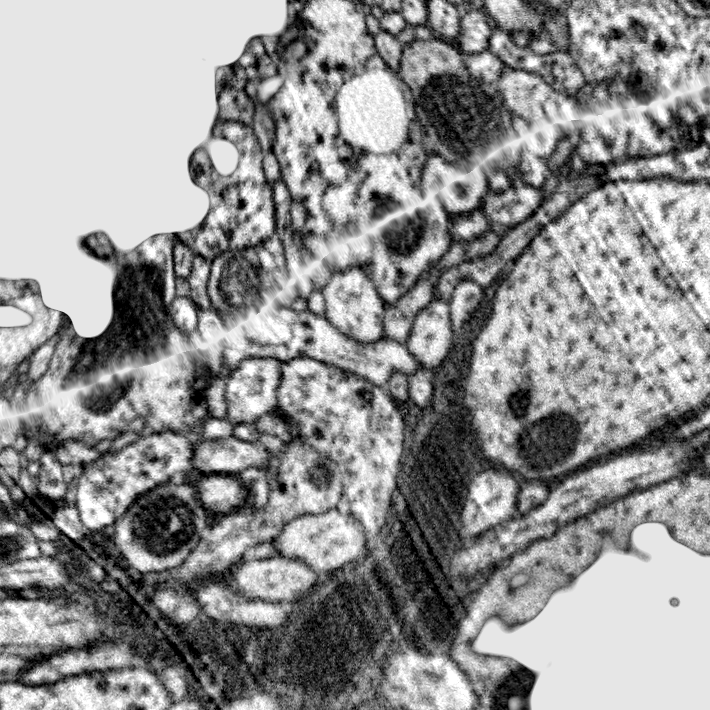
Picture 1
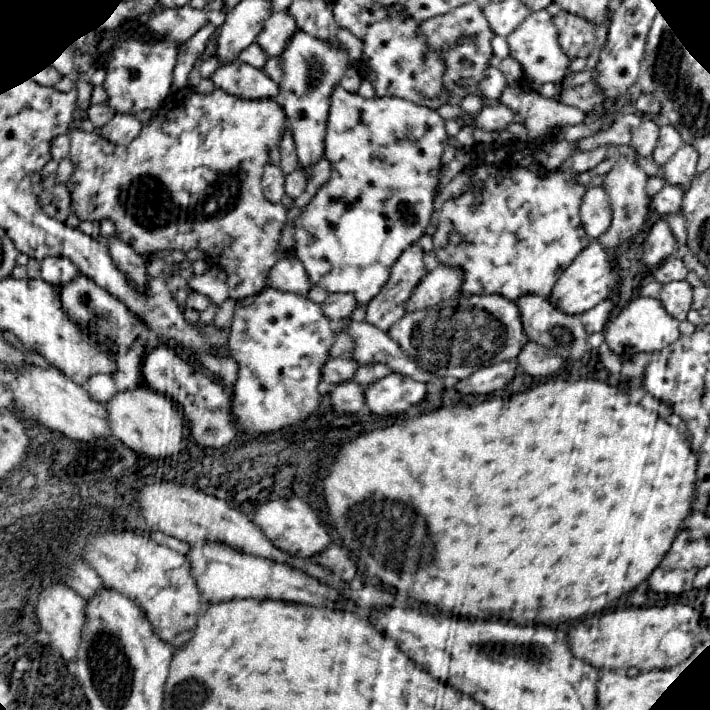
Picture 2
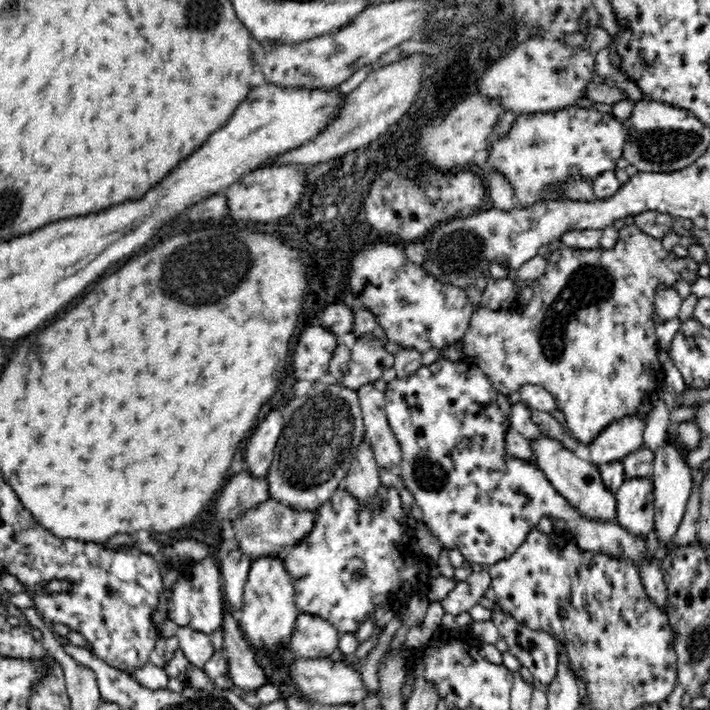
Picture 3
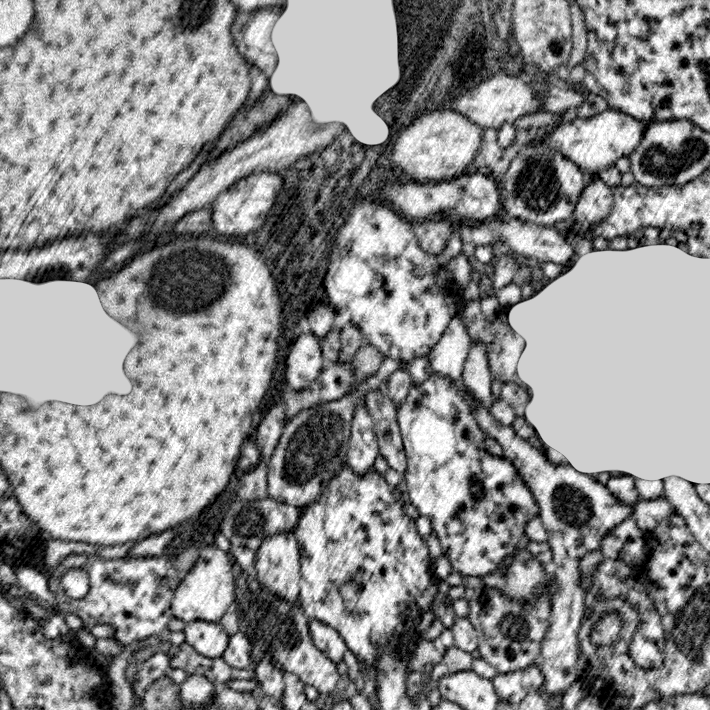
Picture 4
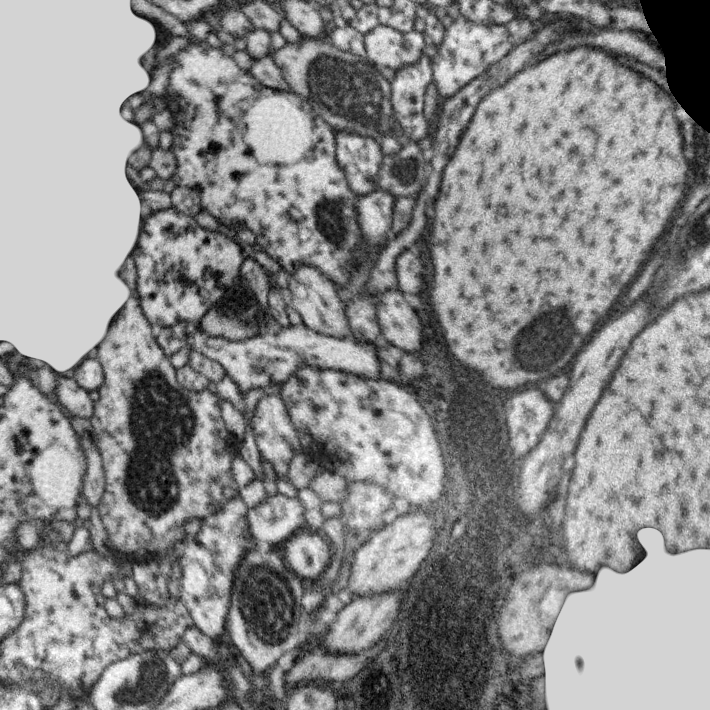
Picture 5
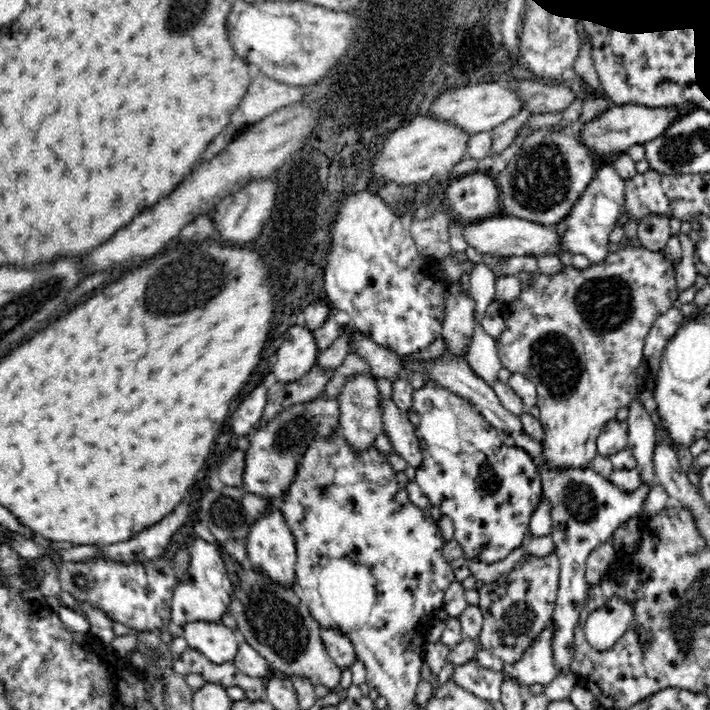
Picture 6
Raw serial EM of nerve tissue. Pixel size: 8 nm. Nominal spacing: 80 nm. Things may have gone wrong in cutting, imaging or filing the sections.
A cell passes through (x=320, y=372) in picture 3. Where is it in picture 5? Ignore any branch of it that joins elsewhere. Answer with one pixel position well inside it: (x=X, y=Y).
(x=398, y=319)

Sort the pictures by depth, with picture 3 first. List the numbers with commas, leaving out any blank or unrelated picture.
3, 2, 4, 6, 5, 1

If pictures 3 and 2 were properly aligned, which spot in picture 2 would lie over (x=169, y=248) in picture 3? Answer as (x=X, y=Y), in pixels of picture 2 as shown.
(x=385, y=575)

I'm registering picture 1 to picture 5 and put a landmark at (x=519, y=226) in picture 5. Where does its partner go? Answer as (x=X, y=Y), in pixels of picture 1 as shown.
(x=580, y=321)

